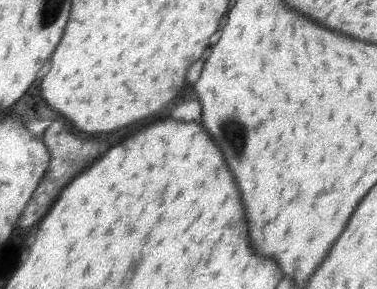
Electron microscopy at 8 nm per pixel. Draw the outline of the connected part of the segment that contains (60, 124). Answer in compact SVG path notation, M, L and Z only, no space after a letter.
M57 119L53 121L43 133L43 143L49 150L51 159L49 167L45 171L45 175L41 178L38 187L33 192L31 199L27 202L27 206L20 215L19 227L29 227L33 223L37 223L39 219L43 219L43 215L49 211L49 207L53 205L53 201L57 199L59 191L64 189L71 179L76 178L82 171L93 163L93 159L99 155L101 149L101 141L99 139L83 139L79 137L67 119Z

